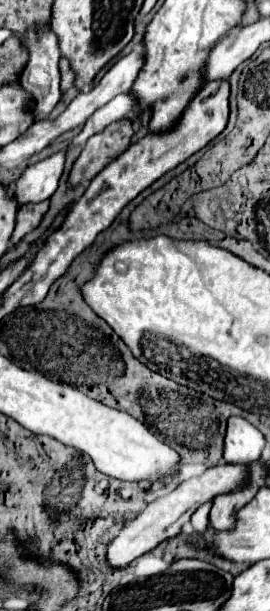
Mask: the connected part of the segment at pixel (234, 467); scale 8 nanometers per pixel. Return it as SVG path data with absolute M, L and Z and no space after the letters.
M220 462L212 468L208 468L204 474L182 482L170 494L150 502L146 506L146 510L136 520L132 520L130 524L126 524L120 530L120 534L108 546L108 564L112 564L114 568L128 566L134 558L150 552L160 542L164 542L168 538L174 538L180 532L180 528L190 520L190 516L196 512L198 506L202 506L206 502L212 502L218 494L230 494L232 490L236 490L240 484L246 484L246 482L248 482L248 466L244 466L244 464L226 464L226 462Z

